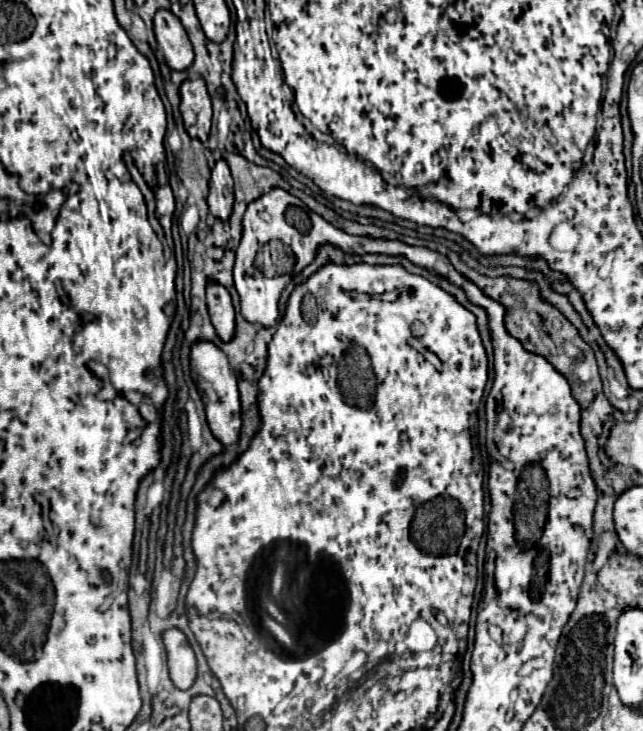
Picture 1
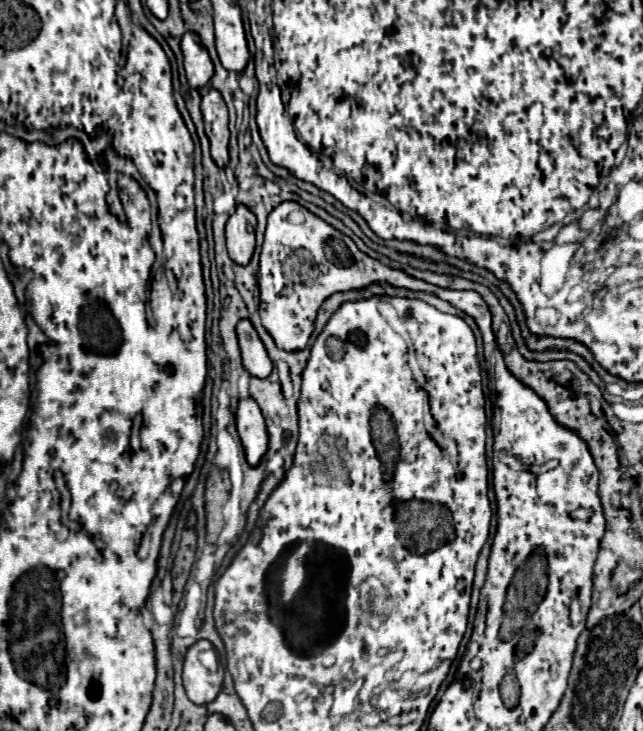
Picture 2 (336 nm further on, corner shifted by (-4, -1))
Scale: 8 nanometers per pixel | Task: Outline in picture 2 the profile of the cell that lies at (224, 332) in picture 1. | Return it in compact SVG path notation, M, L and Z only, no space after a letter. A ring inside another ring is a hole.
M240 319L236 327L236 335L238 335L240 353L242 353L242 365L246 367L246 371L254 377L268 377L272 371L272 363L268 359L268 353L256 329L248 319Z

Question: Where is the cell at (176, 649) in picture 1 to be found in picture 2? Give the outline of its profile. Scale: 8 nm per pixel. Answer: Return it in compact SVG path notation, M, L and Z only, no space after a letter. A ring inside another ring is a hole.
M196 641L192 647L188 647L184 655L184 689L186 695L192 703L196 705L208 705L210 701L216 699L220 687L222 687L222 677L224 671L208 671L200 661L198 653L204 649L212 649L210 641Z

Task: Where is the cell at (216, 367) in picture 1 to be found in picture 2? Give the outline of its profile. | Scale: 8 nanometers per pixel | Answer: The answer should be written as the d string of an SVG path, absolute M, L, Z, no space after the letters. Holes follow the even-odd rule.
M252 397L240 399L236 409L236 429L250 465L258 465L268 449L268 433L258 403Z

